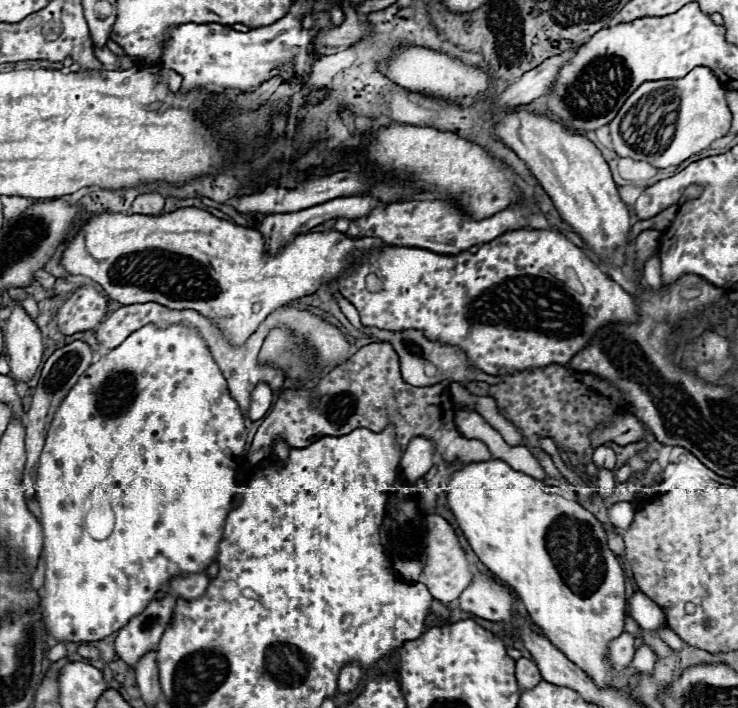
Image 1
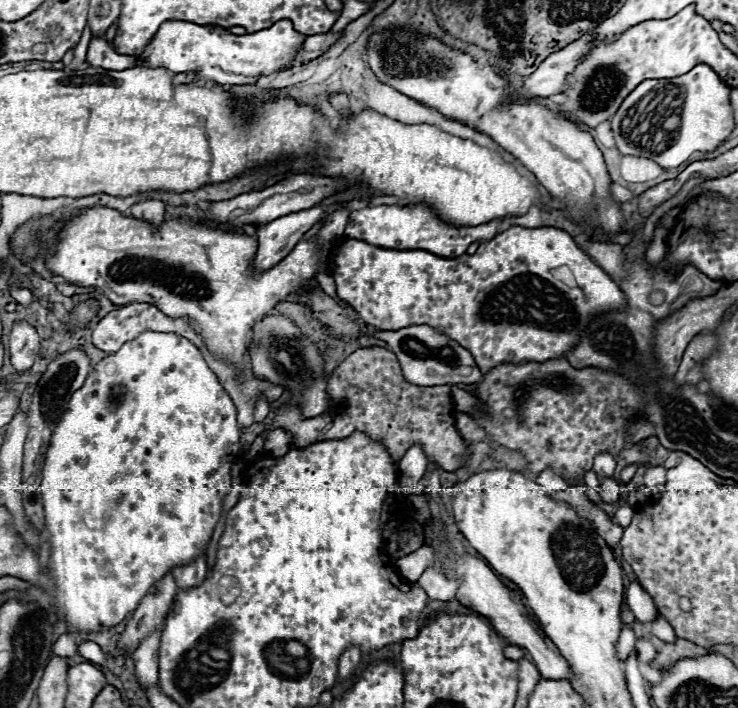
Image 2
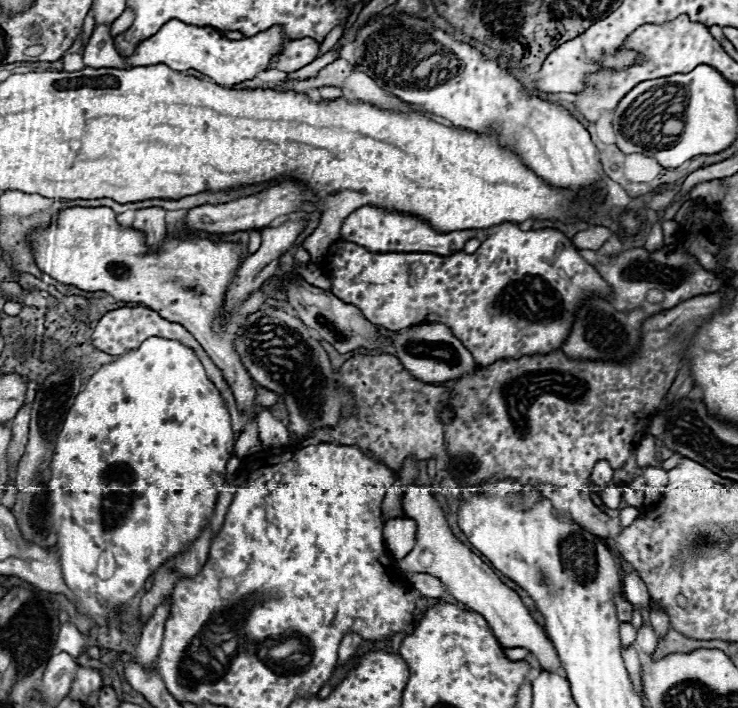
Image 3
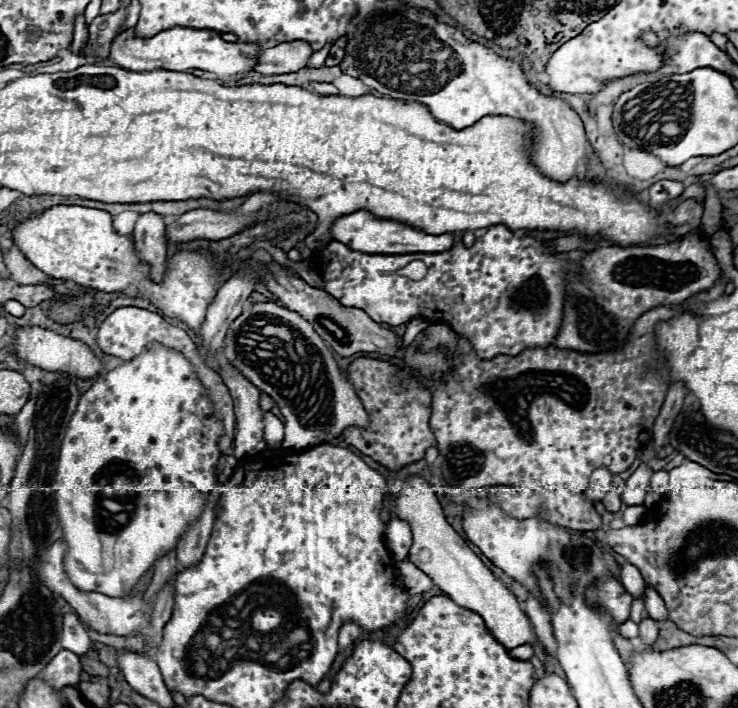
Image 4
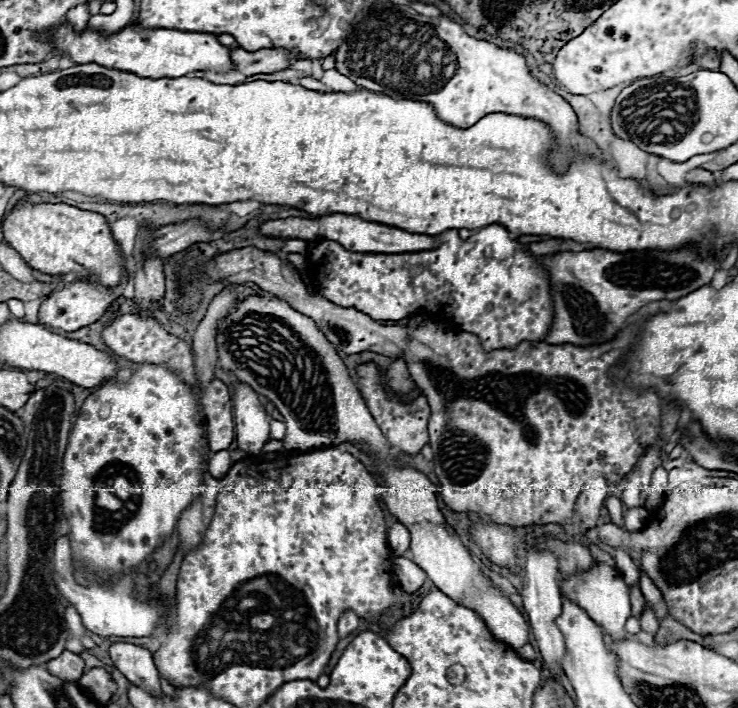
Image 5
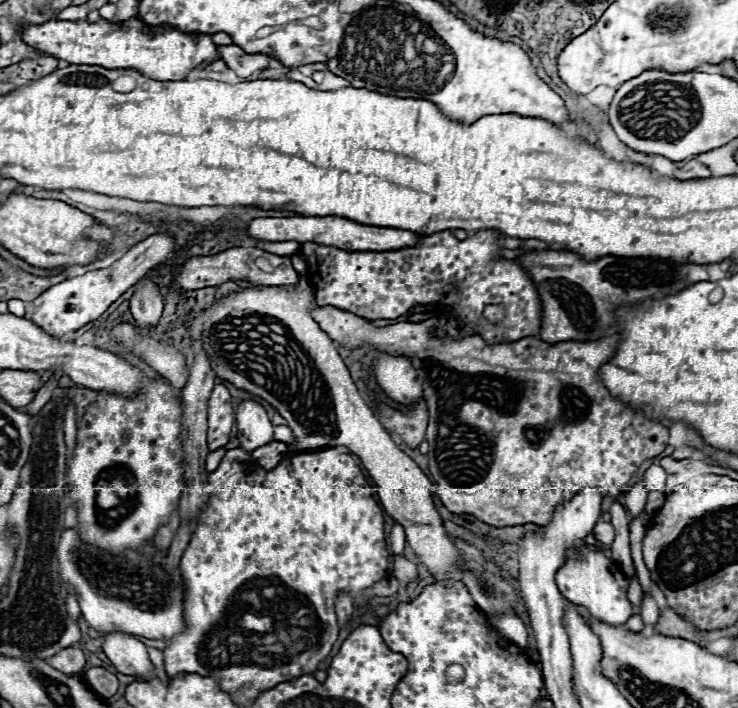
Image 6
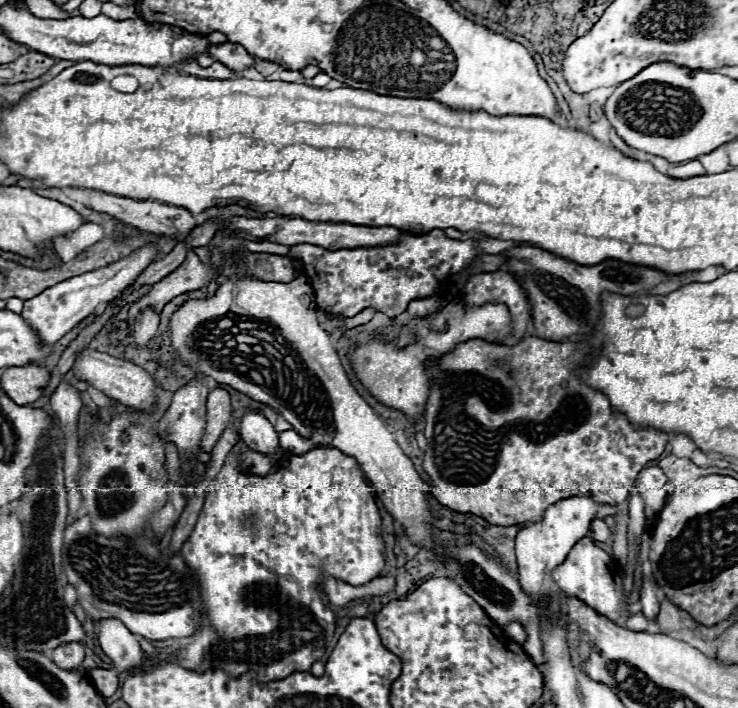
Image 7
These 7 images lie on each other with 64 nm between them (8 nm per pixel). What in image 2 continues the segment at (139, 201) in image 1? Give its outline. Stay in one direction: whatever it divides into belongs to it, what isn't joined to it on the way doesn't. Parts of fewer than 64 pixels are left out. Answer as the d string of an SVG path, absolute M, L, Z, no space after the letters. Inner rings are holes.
M150 200L150 202L140 202L140 204L134 204L130 208L132 212L132 218L138 218L138 220L146 220L154 226L160 226L164 222L164 212L166 212L166 206L158 200Z

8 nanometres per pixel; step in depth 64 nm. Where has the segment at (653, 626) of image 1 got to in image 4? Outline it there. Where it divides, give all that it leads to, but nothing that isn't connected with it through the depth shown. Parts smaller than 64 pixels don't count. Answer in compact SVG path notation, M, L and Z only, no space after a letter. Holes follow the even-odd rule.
M624 562L620 566L620 582L626 586L626 590L634 596L634 598L642 598L644 596L644 580L642 574L638 572L636 566L632 566L630 562Z

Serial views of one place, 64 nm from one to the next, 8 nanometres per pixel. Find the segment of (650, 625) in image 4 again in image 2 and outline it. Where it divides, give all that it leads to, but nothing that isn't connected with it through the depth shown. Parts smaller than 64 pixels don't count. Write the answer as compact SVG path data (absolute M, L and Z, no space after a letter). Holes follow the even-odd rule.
M640 638L636 642L636 654L638 654L638 660L640 662L652 662L654 656L656 656L656 648L654 648L654 644L650 640Z

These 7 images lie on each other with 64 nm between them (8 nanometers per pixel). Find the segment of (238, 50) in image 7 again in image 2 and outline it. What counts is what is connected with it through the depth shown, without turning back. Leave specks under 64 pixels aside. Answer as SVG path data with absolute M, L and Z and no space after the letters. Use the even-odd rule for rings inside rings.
M332 32L308 36L308 38L302 42L302 46L300 46L300 50L298 50L298 54L296 54L296 58L292 60L290 66L306 64L306 62L310 62L310 60L322 56L322 54L324 54L340 36L342 36L342 34L332 34Z

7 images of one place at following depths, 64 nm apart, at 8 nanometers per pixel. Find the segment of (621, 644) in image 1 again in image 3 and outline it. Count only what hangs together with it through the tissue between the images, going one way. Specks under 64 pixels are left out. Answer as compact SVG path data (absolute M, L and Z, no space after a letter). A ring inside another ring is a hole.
M622 622L620 624L620 638L622 638L622 644L628 646L636 640L636 628L630 624L630 622Z

